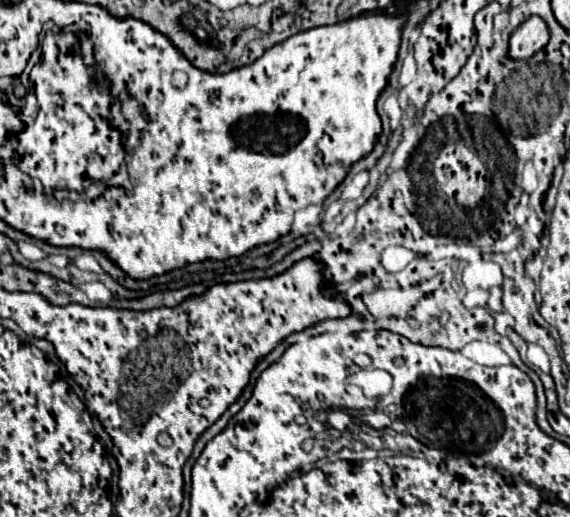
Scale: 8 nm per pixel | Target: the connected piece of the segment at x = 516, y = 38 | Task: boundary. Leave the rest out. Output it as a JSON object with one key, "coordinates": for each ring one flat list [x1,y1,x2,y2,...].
{"coordinates":[[539,16,527,18,509,40,509,56,517,60,527,60,539,52,549,42,549,28]]}

